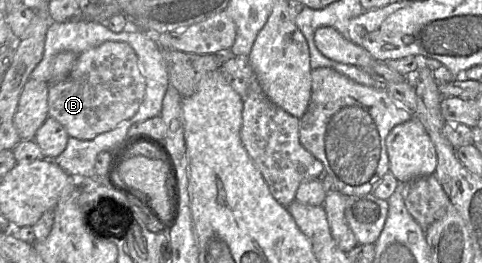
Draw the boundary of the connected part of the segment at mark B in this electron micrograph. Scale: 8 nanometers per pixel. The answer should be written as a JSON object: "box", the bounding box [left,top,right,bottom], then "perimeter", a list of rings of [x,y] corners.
{"box":[48,41,145,140],"perimeter":[[[106,41],[98,47],[79,54],[72,71],[65,79],[49,83],[48,113],[65,127],[70,137],[91,140],[133,117],[144,96],[145,79],[134,49],[126,42]]]}

